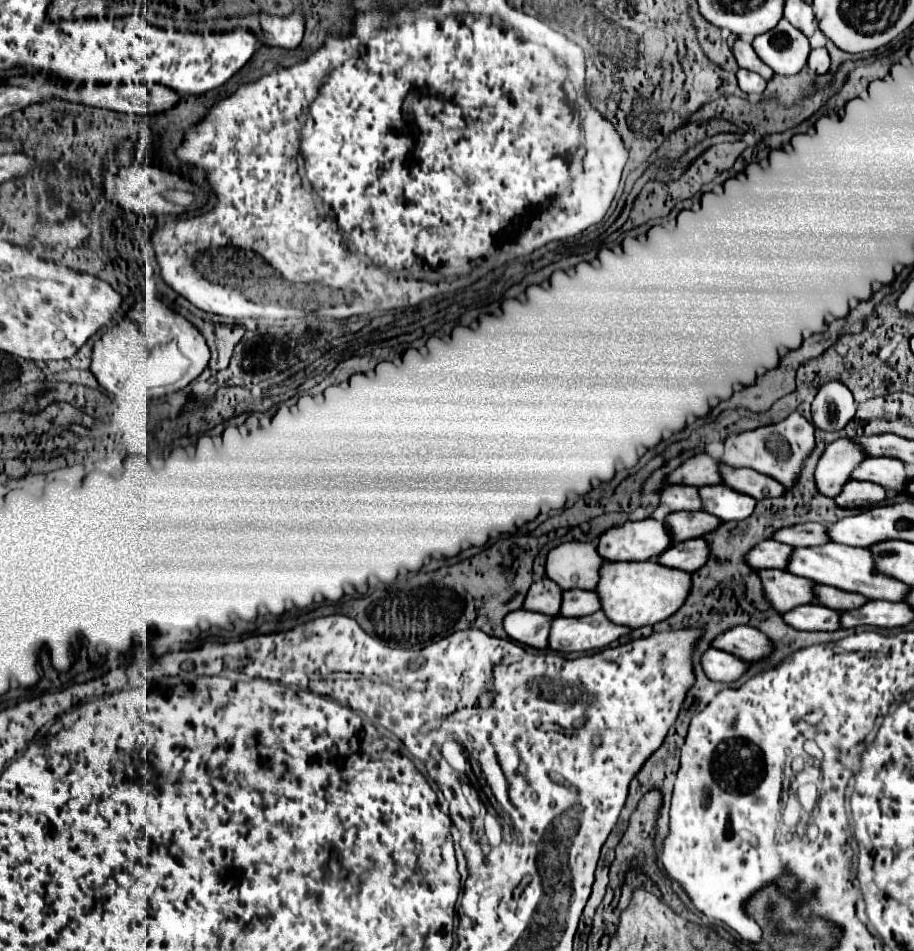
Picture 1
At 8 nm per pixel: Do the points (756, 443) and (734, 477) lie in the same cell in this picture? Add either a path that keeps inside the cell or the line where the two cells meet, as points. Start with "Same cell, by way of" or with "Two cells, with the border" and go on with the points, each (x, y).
Two cells, with the border (720, 463), (725, 463), (733, 468), (752, 468), (761, 474), (768, 474), (779, 482), (784, 483), (786, 490)

